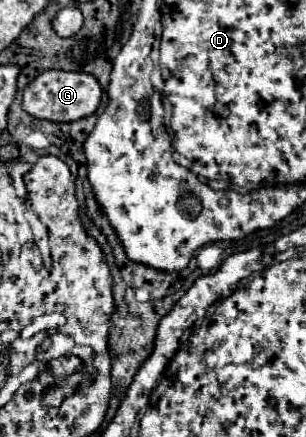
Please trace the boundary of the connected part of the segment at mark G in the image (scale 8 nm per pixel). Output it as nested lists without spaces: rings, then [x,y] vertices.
[[[45,70],[23,90],[23,108],[35,118],[51,122],[73,122],[91,116],[101,102],[99,82],[85,72],[65,72],[65,70]]]

